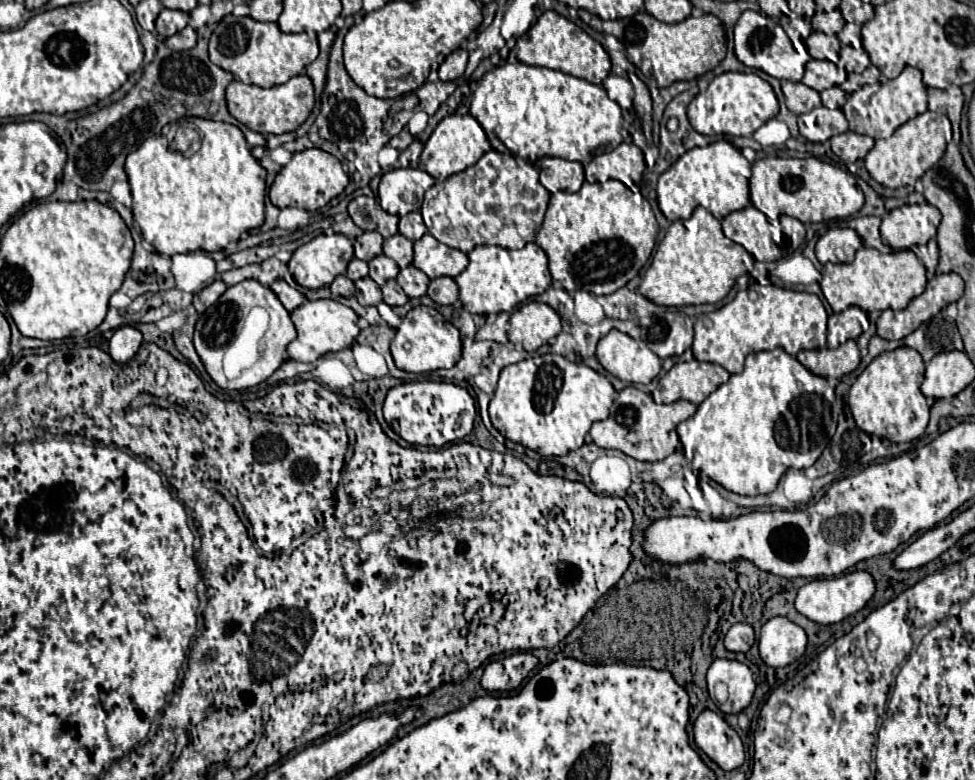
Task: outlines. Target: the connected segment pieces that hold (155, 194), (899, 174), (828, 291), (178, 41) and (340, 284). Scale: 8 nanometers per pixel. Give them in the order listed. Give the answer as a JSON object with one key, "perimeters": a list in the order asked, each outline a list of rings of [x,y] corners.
{"perimeters":[[[[196,117],[196,127],[202,133],[202,147],[192,157],[184,157],[170,151],[166,135],[146,139],[136,151],[126,159],[126,175],[132,189],[134,219],[142,229],[142,237],[162,255],[190,253],[190,251],[222,251],[228,243],[238,241],[244,231],[258,229],[264,223],[264,197],[266,197],[266,169],[250,153],[242,131],[236,125],[200,119]]],[[[926,111],[898,127],[890,139],[878,139],[864,159],[866,169],[870,177],[884,187],[898,189],[914,185],[916,179],[920,179],[934,163],[938,163],[938,159],[946,151],[947,141],[951,140],[952,126],[946,115]]],[[[860,247],[852,263],[826,263],[820,287],[828,305],[836,313],[852,305],[860,307],[866,313],[884,309],[904,309],[914,297],[924,291],[926,267],[910,249],[880,253],[878,249]]],[[[188,25],[188,27],[184,27],[182,31],[178,31],[176,35],[172,35],[172,37],[168,37],[166,39],[166,45],[170,47],[170,49],[174,49],[174,51],[184,51],[184,49],[192,49],[194,45],[196,45],[196,31]]],[[[338,275],[338,277],[329,285],[329,289],[332,297],[345,297],[346,299],[352,297],[354,291],[356,291],[354,283],[352,283],[346,275]]]]}

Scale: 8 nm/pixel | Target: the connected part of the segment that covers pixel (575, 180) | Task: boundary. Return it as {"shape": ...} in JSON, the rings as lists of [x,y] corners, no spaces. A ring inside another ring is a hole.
{"shape":[[[542,157],[538,161],[540,183],[550,191],[568,191],[574,193],[584,183],[584,169],[580,163],[572,163],[558,157]]]}

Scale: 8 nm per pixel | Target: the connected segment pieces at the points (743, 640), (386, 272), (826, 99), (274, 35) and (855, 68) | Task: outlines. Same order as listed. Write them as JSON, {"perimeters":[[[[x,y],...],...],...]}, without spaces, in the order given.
{"perimeters":[[[[736,623],[724,637],[724,645],[728,651],[746,653],[754,645],[754,629],[748,623]]],[[[386,255],[374,257],[368,265],[370,265],[370,277],[378,285],[384,285],[388,279],[396,279],[398,277],[398,265],[390,257],[386,257]]],[[[830,87],[820,93],[822,95],[822,105],[828,109],[840,109],[846,103],[846,93],[840,87]]],[[[226,15],[210,37],[208,53],[210,61],[224,71],[230,71],[236,81],[274,87],[300,75],[318,57],[318,41],[306,33],[282,33],[278,23],[260,23],[252,17],[238,19],[234,15]]],[[[845,46],[841,48],[839,56],[837,66],[844,68],[847,73],[861,73],[871,65],[869,56],[863,48],[854,49],[850,46]]]]}

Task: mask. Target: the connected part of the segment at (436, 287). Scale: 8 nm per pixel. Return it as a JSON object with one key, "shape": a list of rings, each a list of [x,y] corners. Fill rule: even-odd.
{"shape":[[[438,277],[430,283],[428,297],[438,305],[452,305],[458,299],[458,285],[452,277]]]}

